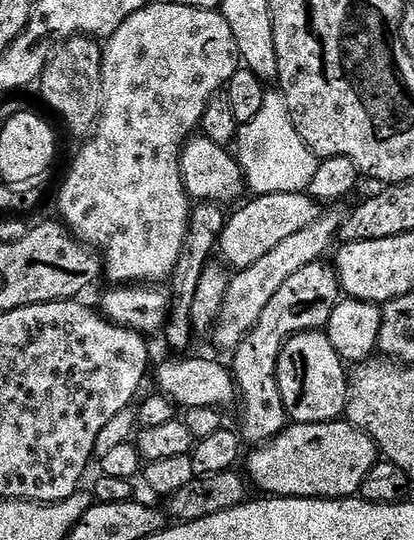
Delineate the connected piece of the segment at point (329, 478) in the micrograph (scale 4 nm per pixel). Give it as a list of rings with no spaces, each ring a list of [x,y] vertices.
[[[348,421],[332,423],[294,423],[290,422],[284,429],[267,442],[254,446],[248,452],[243,467],[247,479],[258,492],[269,497],[287,499],[348,499],[356,496],[361,490],[367,473],[379,462],[376,443],[370,435],[365,435],[359,428]]]

